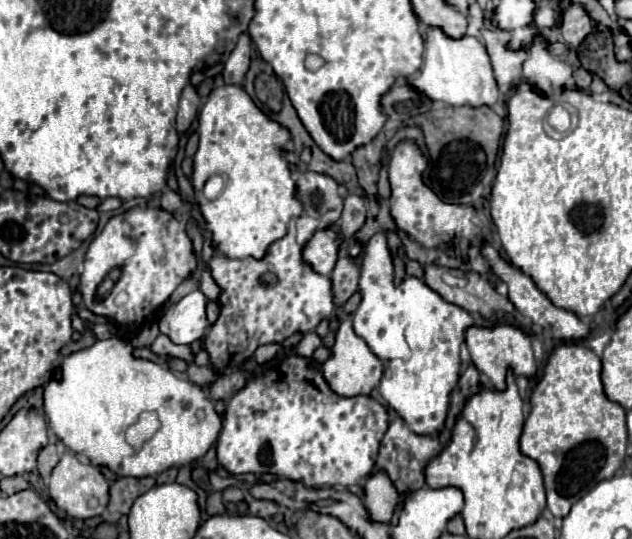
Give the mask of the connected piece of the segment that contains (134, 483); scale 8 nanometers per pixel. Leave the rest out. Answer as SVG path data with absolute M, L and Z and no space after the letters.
M117 478L109 488L109 512L129 514L135 498L145 494L155 484L155 478Z

